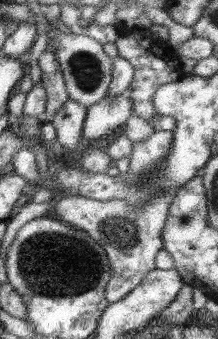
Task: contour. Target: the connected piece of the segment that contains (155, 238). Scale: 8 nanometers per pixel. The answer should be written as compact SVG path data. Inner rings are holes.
M176 191L158 194L137 211L125 200L97 201L87 197L68 196L55 203L55 215L61 222L86 231L105 249L112 268L109 284L105 286L107 303L123 299L145 279L147 273L156 268L157 253L163 249L161 234L175 195Z

